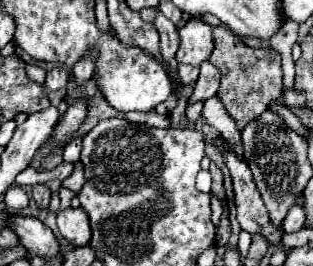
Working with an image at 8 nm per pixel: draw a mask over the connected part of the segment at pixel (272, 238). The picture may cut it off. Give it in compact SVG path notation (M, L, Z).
M223 137L215 139L213 147L221 151L225 165L233 179L235 191L235 207L237 207L237 221L243 231L261 233L269 239L269 243L281 243L281 233L271 225L267 209L261 201L261 195L253 183L253 175L243 159L237 157L233 145L229 145Z

